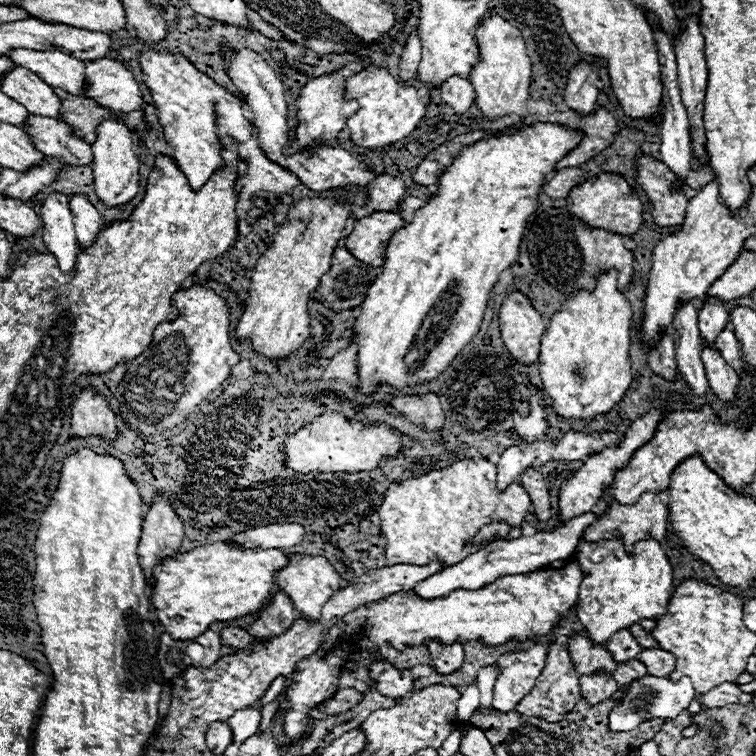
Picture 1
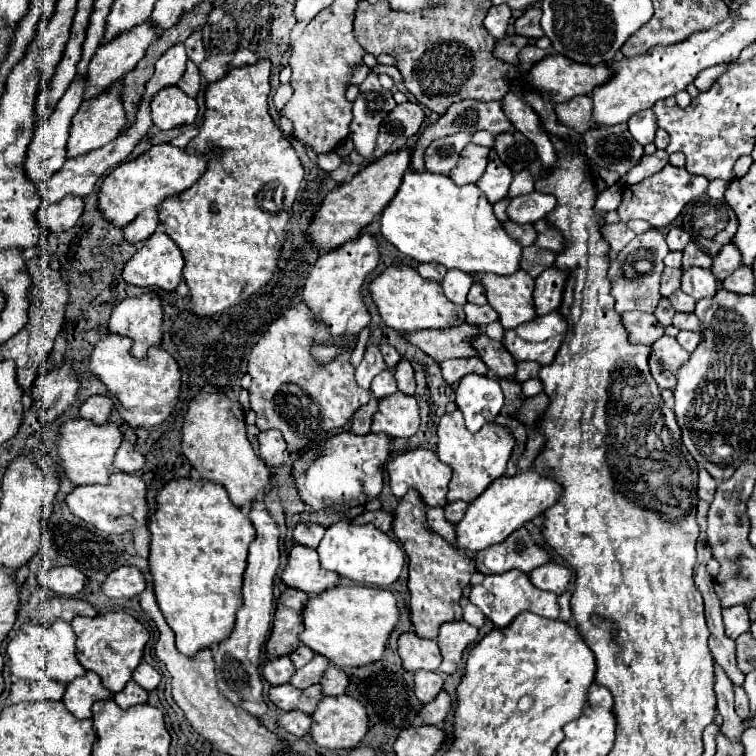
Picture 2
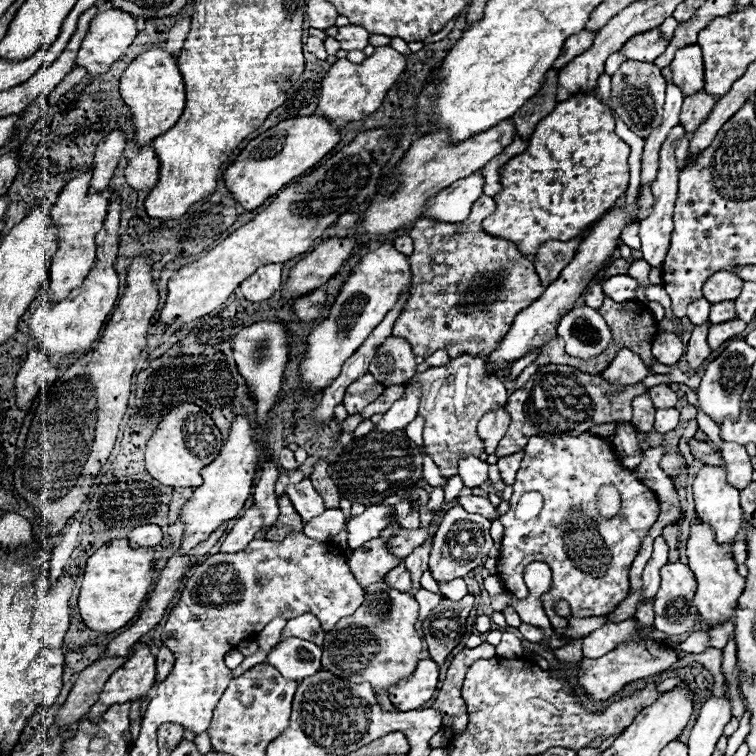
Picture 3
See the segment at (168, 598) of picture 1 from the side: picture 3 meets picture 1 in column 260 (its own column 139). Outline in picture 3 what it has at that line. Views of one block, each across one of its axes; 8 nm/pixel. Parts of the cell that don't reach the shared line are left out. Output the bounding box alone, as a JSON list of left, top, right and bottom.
[78,524,162,632]

